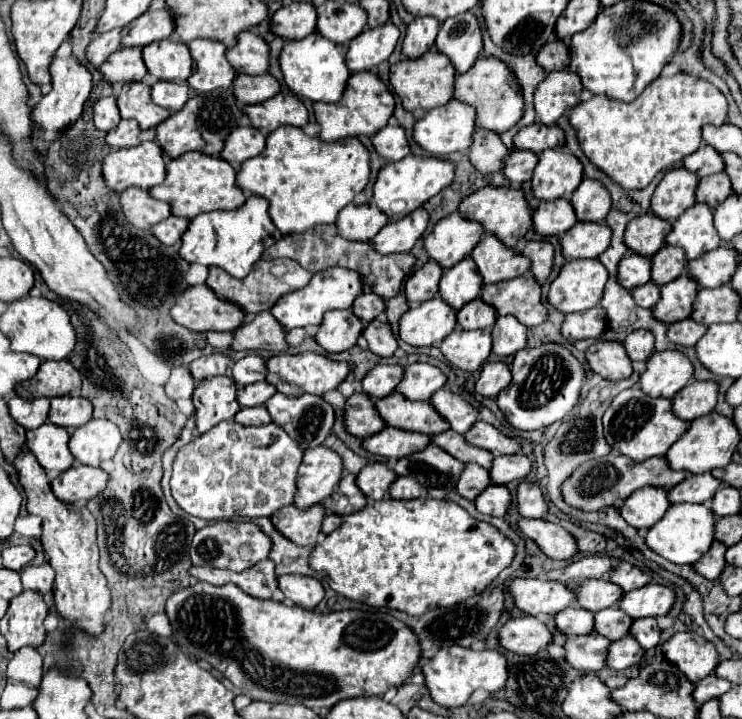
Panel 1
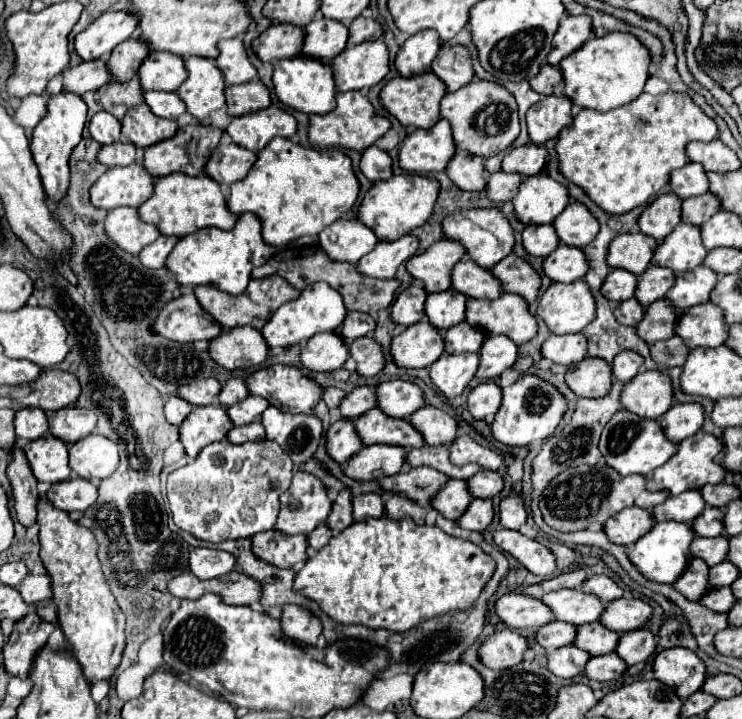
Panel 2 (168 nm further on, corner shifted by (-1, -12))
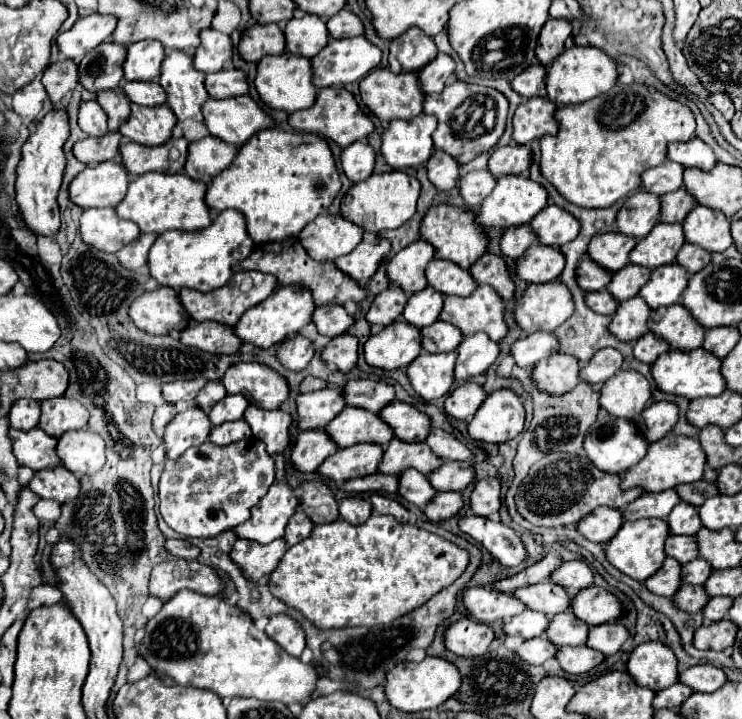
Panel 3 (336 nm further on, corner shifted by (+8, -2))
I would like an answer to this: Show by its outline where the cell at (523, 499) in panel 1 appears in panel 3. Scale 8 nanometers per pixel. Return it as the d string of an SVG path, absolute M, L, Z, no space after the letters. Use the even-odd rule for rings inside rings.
M495 478L477 480L473 492L469 494L469 508L477 516L489 516L501 506L501 484Z

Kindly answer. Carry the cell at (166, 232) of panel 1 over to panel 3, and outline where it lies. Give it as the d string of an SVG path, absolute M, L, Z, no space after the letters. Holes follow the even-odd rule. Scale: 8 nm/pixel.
M141 234L137 240L133 240L129 246L121 248L117 252L117 260L123 268L127 270L139 270L145 266L147 262L147 254L149 254L149 248L151 244L155 242L155 234Z

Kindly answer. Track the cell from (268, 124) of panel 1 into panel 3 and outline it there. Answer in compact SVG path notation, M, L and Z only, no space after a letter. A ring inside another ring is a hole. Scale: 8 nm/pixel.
M251 96L227 100L209 98L203 104L205 126L211 136L241 148L255 132L273 126L273 120L253 102Z

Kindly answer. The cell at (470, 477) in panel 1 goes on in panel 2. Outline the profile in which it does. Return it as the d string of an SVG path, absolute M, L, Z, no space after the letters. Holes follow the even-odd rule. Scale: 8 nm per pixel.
M450 480L442 492L438 492L438 500L434 500L434 508L444 514L448 520L458 520L466 508L470 506L470 488L466 480Z

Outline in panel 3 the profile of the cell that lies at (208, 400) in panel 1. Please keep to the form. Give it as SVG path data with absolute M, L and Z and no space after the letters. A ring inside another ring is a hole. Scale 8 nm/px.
M197 406L179 412L165 428L165 456L169 460L177 460L187 448L203 444L209 436L209 430L209 418L203 410L197 410Z

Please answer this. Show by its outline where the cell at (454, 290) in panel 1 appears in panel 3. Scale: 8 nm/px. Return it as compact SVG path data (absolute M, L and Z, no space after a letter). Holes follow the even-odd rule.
M429 286L417 294L413 294L403 310L403 320L417 326L425 328L437 320L437 314L441 312L441 294L437 290L429 290Z

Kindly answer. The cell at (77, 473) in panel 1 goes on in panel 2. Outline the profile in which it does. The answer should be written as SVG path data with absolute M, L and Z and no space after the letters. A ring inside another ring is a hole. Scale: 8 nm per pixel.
M74 478L74 480L52 484L50 490L46 492L46 498L58 510L64 510L64 512L80 510L80 512L84 512L96 502L98 488L90 480Z

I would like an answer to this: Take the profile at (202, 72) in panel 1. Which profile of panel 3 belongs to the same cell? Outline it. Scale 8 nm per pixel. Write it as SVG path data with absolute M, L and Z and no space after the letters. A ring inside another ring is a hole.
M171 50L165 56L165 62L161 66L161 86L167 92L167 106L175 112L179 122L185 122L187 118L201 120L201 106L209 98L203 82L205 82L205 74L201 74L199 70L193 70L191 56L187 52Z

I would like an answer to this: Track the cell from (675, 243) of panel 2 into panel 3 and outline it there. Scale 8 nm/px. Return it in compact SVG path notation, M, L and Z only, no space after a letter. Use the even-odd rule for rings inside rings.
M659 222L643 240L635 244L635 248L629 254L629 260L633 264L655 270L659 266L673 264L673 258L677 256L677 250L681 250L683 244L685 238L681 224L665 226Z

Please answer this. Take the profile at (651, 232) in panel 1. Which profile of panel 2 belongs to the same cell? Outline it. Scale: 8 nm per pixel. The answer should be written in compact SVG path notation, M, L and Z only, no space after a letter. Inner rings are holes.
M642 232L618 234L608 248L608 264L612 268L624 268L638 276L650 266L656 246L658 240Z

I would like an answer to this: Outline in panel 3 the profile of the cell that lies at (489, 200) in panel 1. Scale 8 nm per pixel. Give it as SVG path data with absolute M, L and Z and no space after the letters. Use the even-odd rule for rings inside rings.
M451 204L431 206L431 210L421 220L419 232L421 232L421 240L429 242L435 248L435 258L449 260L465 270L473 262L477 262L477 258L481 258L481 254L485 254L487 242L489 242L487 236L483 234L483 230L473 222L473 210L451 206Z

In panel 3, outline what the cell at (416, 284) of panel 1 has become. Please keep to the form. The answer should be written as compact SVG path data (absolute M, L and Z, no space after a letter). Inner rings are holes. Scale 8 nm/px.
M391 286L375 296L365 318L371 326L379 326L379 324L389 326L401 316L405 302L407 302L407 296L401 294L401 290L397 290L397 286Z

